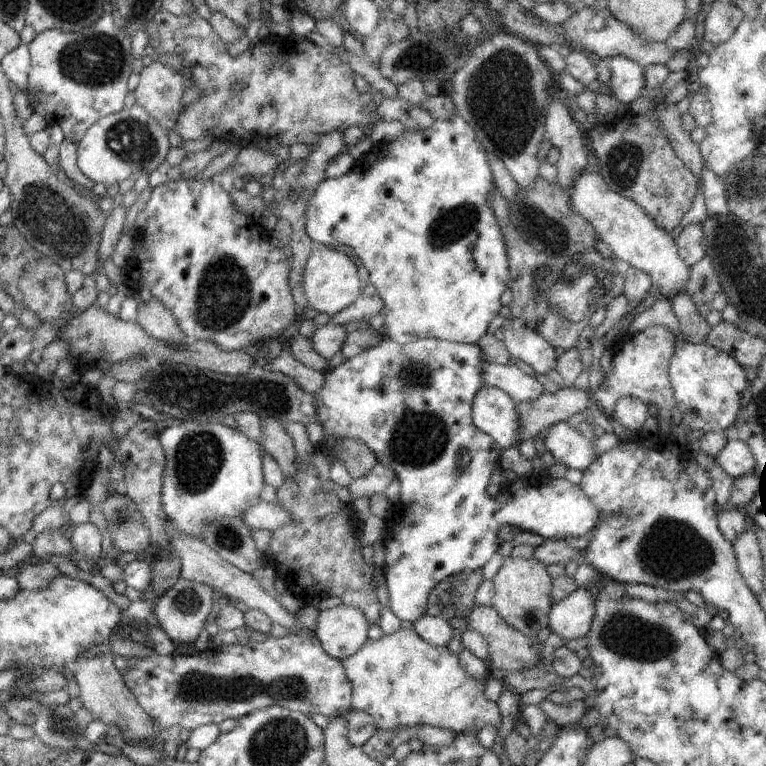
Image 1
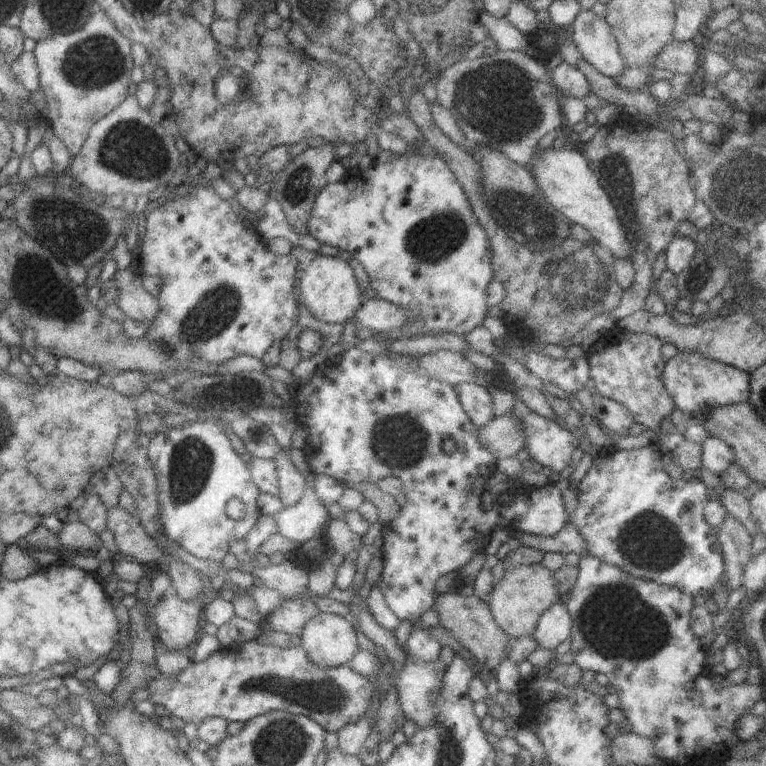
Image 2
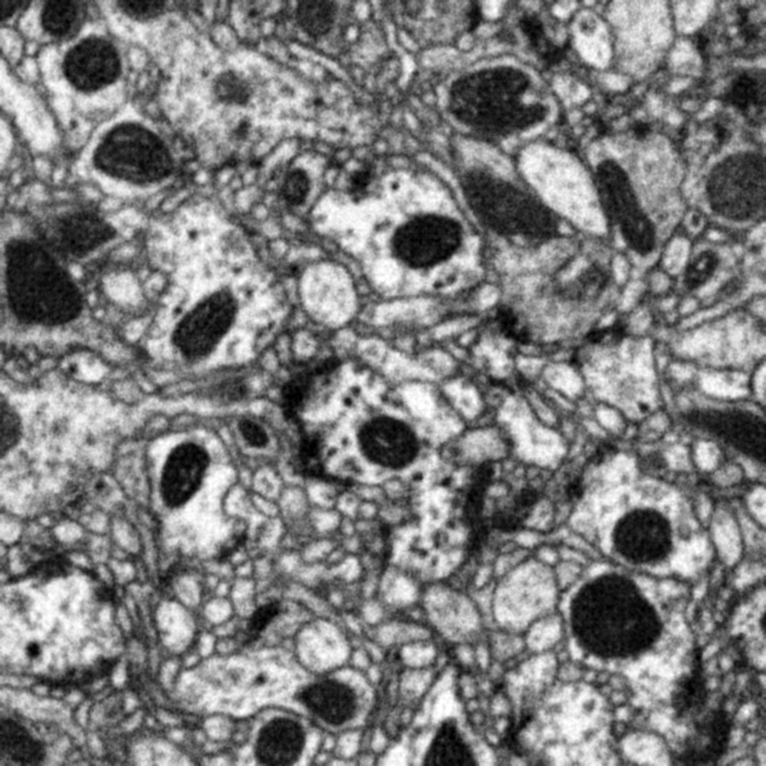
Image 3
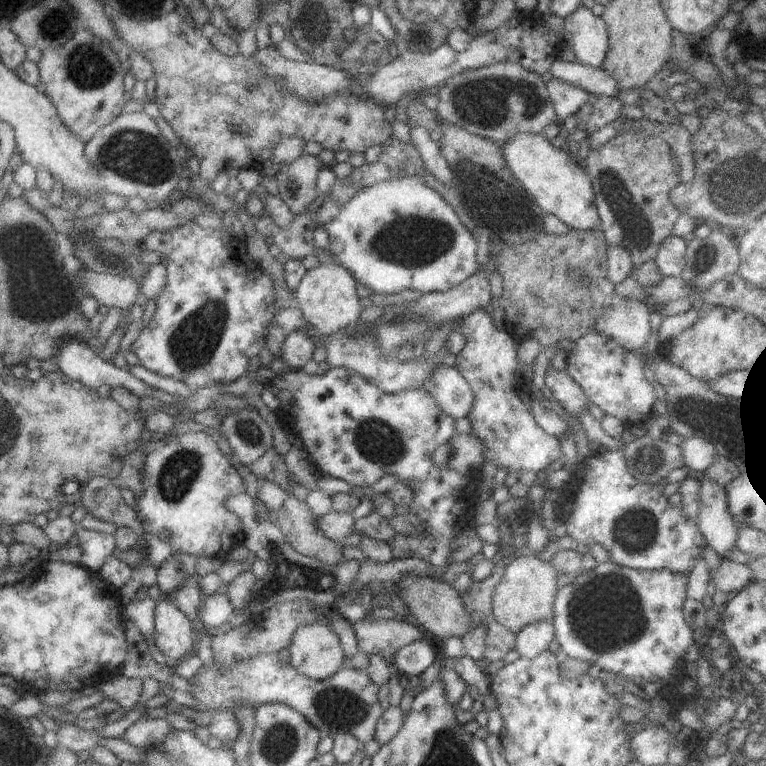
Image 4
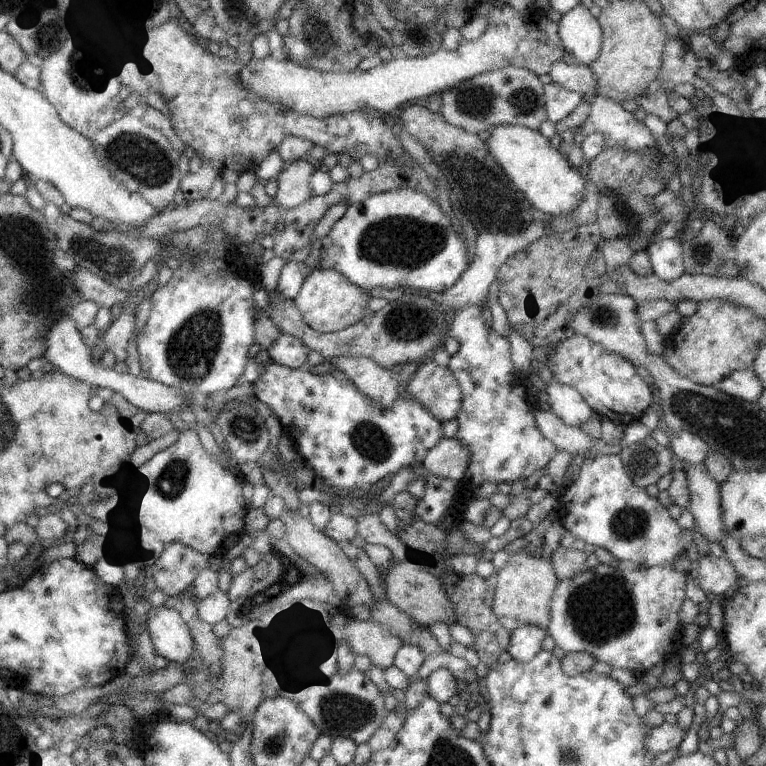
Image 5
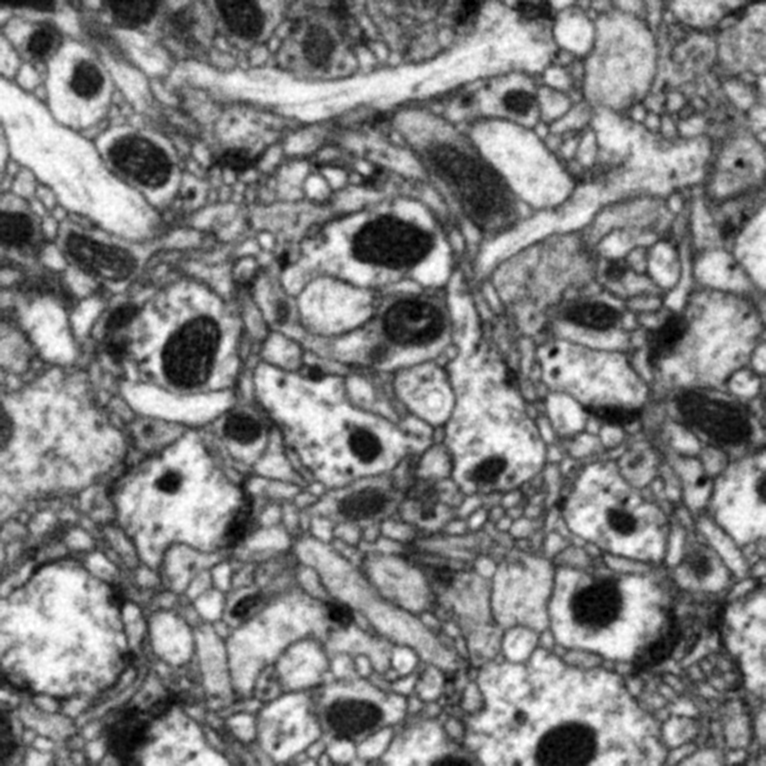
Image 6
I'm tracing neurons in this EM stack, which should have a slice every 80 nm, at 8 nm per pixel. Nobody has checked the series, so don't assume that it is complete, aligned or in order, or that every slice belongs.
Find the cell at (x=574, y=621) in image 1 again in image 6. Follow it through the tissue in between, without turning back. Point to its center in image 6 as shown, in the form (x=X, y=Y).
(x=518, y=644)

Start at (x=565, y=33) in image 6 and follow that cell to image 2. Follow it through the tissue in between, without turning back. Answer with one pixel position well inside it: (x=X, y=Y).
(x=593, y=37)

